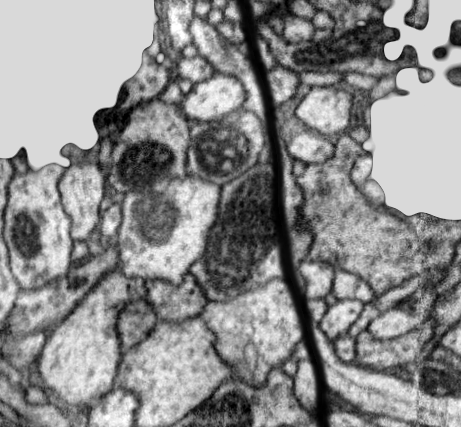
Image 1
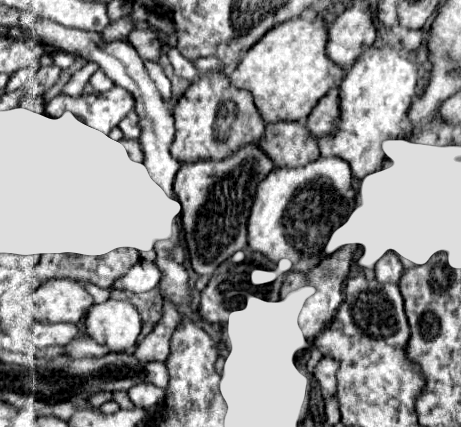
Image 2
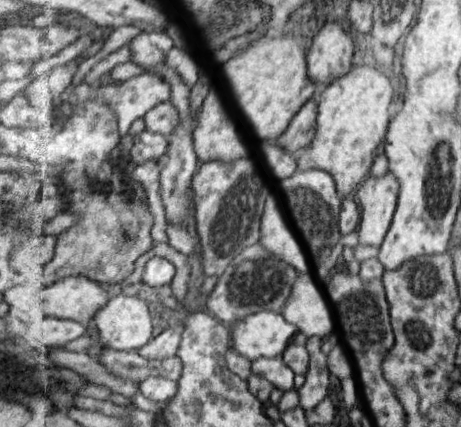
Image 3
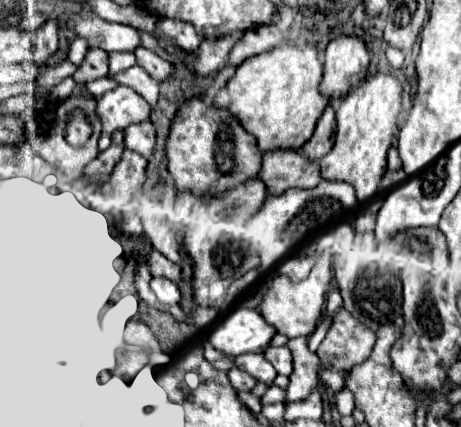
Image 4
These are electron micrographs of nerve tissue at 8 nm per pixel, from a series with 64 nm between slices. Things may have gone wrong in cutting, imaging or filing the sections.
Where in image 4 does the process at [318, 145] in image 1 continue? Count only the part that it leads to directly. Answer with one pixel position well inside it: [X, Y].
[167, 292]

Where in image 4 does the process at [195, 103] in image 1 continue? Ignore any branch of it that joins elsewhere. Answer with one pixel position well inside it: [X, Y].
[241, 331]

